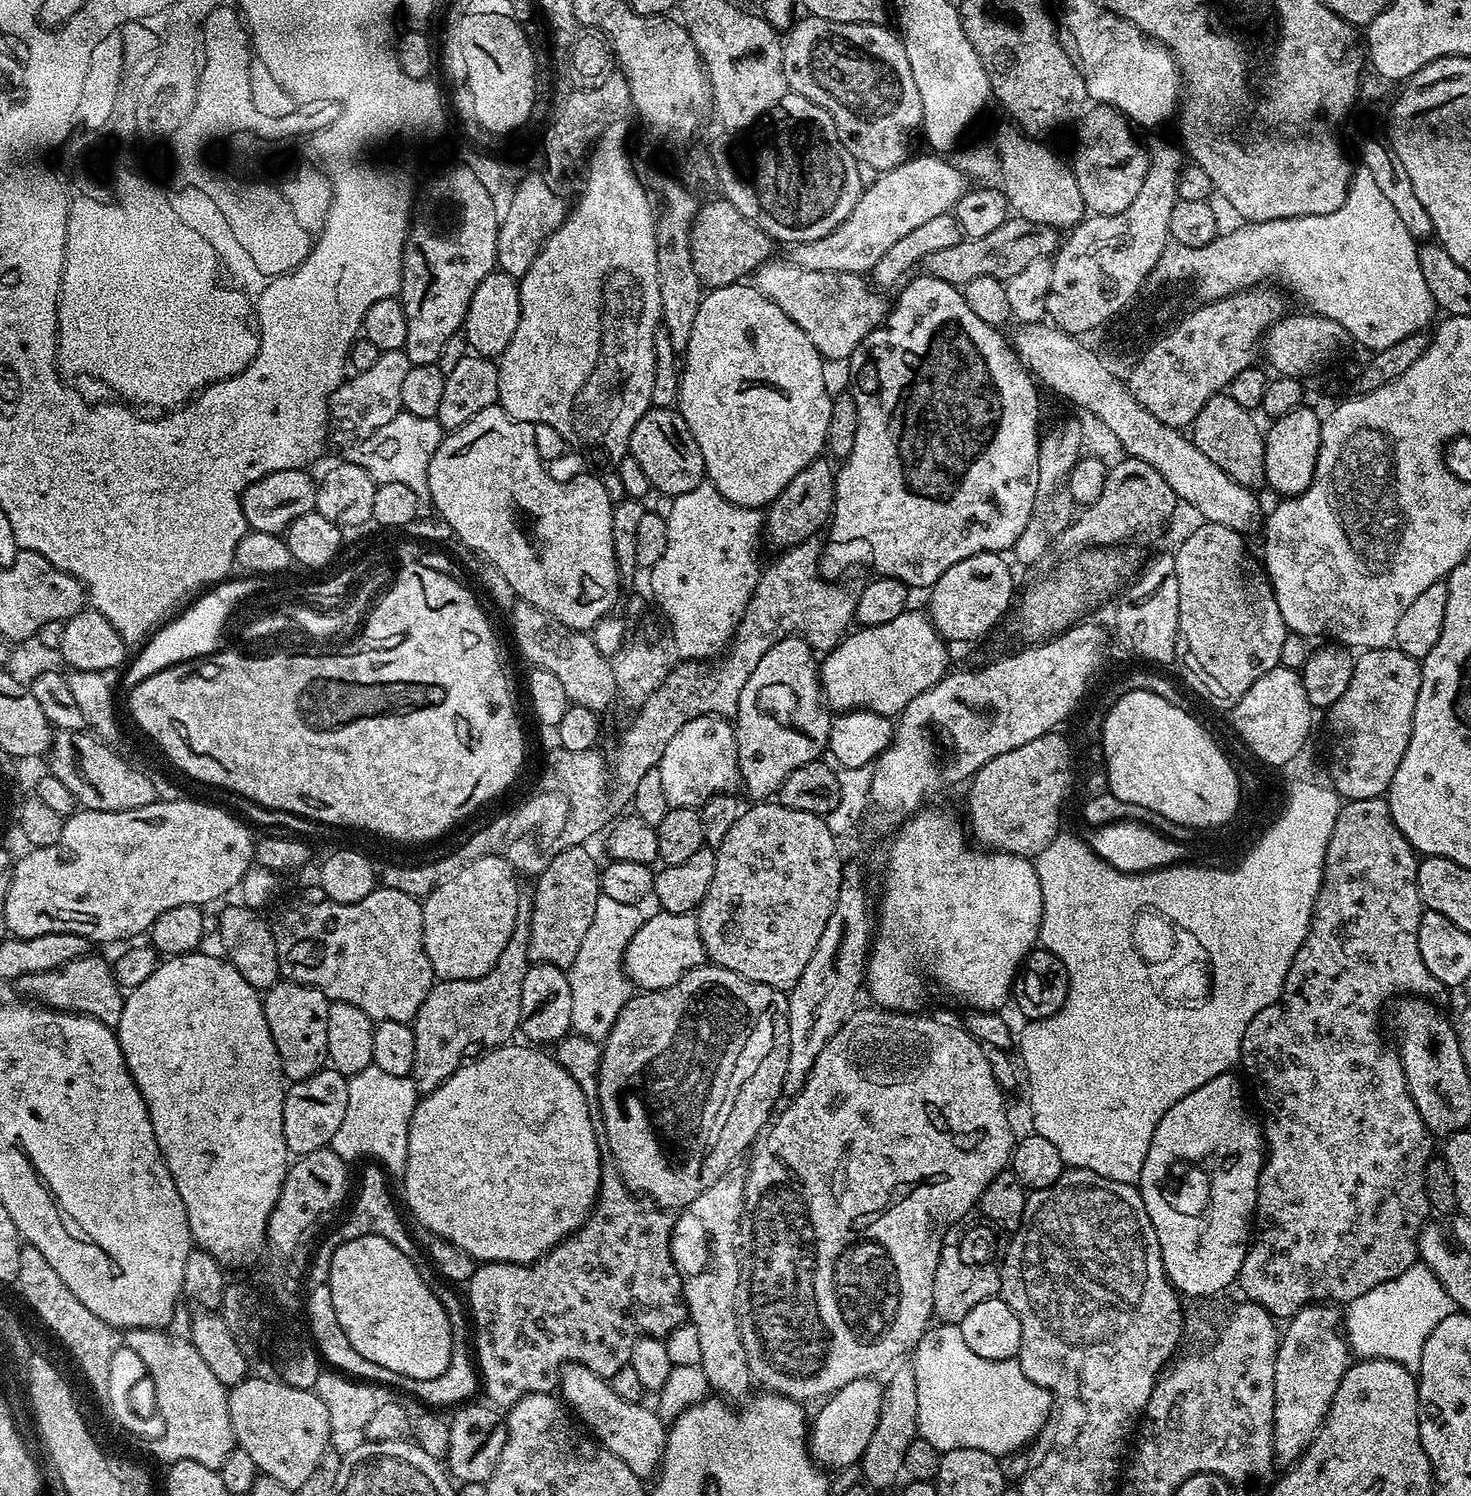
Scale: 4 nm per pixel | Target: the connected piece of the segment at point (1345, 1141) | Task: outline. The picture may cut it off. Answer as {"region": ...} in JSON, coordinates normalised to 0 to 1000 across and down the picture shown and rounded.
{"region":[[[943,534],[916,535],[912,539],[901,566],[900,589],[897,591],[896,600],[892,607],[892,620],[890,620],[889,626],[885,630],[882,638],[880,638],[880,643],[874,651],[874,656],[869,668],[858,675],[858,678],[855,678],[852,683],[847,686],[847,691],[843,700],[842,713],[846,714],[846,720],[848,719],[851,721],[851,725],[854,727],[854,735],[857,737],[855,746],[858,749],[861,772],[855,787],[852,823],[850,826],[848,838],[844,844],[842,861],[848,866],[846,867],[850,871],[860,874],[868,883],[875,884],[886,874],[897,872],[898,870],[908,870],[909,872],[915,873],[920,868],[929,865],[929,862],[934,862],[934,860],[939,860],[939,857],[950,854],[950,852],[963,844],[965,823],[972,813],[968,791],[969,779],[975,773],[975,760],[967,750],[967,745],[964,745],[964,739],[961,738],[961,734],[954,720],[954,711],[947,701],[946,703],[941,699],[941,695],[938,693],[938,676],[940,675],[941,670],[948,666],[973,667],[972,666],[976,662],[980,662],[980,658],[975,654],[975,651],[972,651],[972,648],[969,648],[969,643],[967,643],[967,637],[964,636],[964,616],[966,609],[964,598],[964,571],[959,566],[959,563],[956,563],[953,555],[948,552]]]}

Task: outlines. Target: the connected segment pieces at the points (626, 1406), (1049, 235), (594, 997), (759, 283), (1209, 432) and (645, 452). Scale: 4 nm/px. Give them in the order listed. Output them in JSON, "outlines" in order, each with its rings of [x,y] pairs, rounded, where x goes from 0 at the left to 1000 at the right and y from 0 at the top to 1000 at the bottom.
{"outlines":[[[[395,912],[383,912],[380,915],[380,920],[380,932],[383,938],[393,947],[394,951],[407,965],[415,969],[415,972],[423,975],[423,977],[426,977],[426,980],[428,980],[432,987],[443,987],[447,983],[453,962],[453,953],[448,946],[444,942],[443,944],[441,941],[434,941],[434,938],[420,934],[411,920]]],[[[687,146],[681,151],[678,151],[678,154],[670,156],[670,159],[661,160],[654,159],[651,164],[643,164],[643,167],[632,170],[627,174],[627,179],[635,186],[640,186],[640,189],[646,189],[651,191],[659,190],[662,186],[668,184],[684,189],[689,183],[700,178],[700,175],[704,175],[706,172],[714,172],[719,166],[719,153],[712,152],[710,150],[704,150],[700,147]]],[[[409,598],[404,602],[401,622],[398,622],[398,627],[396,627],[396,632],[393,632],[390,643],[385,647],[387,659],[389,690],[392,693],[410,696],[426,670],[431,665],[430,658],[425,652],[423,645],[426,632],[435,621],[435,609],[432,604],[419,603]]],[[[523,175],[514,180],[513,191],[545,220],[561,241],[575,240],[604,213],[605,203],[601,201],[602,196],[593,192],[587,184],[545,180],[538,175],[528,176]]],[[[835,263],[823,265],[809,285],[809,293],[814,301],[820,303],[825,310],[844,325],[855,327],[860,323],[859,289],[857,289],[853,278],[840,269]]],[[[443,272],[439,277],[436,277],[436,279],[434,279],[434,285],[431,285],[427,293],[427,301],[434,311],[436,311],[436,317],[439,317],[441,324],[447,330],[459,333],[479,323],[477,301],[475,301],[475,295],[472,295],[469,285],[466,285],[459,272]]]]}

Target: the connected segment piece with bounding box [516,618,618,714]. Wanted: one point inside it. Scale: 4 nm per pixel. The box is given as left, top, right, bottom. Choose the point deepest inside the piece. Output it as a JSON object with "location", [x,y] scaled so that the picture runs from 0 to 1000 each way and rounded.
{"location":[390,440]}

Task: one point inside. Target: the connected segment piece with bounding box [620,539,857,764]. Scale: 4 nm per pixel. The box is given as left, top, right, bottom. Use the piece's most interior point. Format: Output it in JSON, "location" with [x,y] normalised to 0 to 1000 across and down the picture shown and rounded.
{"location":[538,400]}

